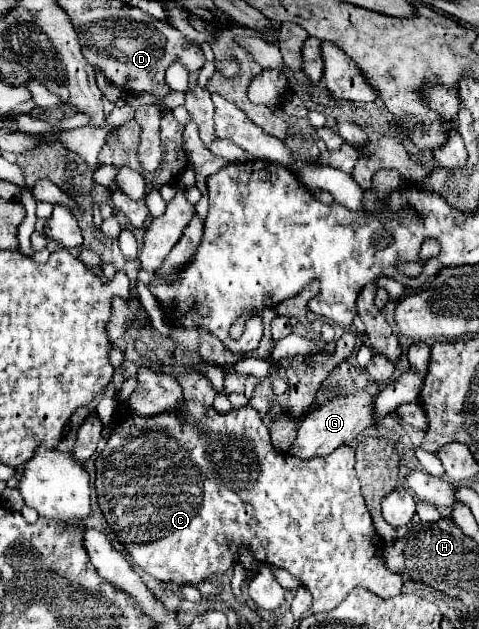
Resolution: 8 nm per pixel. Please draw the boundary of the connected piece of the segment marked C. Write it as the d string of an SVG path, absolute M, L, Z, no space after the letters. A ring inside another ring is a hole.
M185 401L183 411L161 413L161 415L149 417L149 419L137 419L135 415L129 419L123 419L121 425L107 439L107 445L101 451L101 455L95 459L95 467L97 467L95 491L97 491L99 507L101 507L107 523L111 527L115 527L113 533L117 535L117 539L125 547L125 551L131 555L131 559L145 573L153 575L159 581L171 581L175 585L179 585L179 583L197 585L201 581L217 577L221 573L225 573L231 567L231 563L237 561L239 545L247 545L249 551L255 555L255 559L269 563L273 567L287 569L293 577L297 577L303 583L303 587L313 595L311 613L323 613L323 611L335 609L349 595L349 591L353 587L365 587L371 593L379 595L381 599L389 599L389 597L395 597L401 593L401 587L403 587L401 575L391 573L385 567L385 561L383 561L385 541L375 533L371 515L369 515L365 499L361 495L359 479L355 475L355 449L351 445L341 445L327 457L313 457L313 459L303 461L299 457L293 457L287 453L277 453L273 449L273 445L269 443L269 429L263 425L263 421L259 419L259 413L253 407L245 405L241 409L231 409L229 413L219 415L213 407L203 407L199 401L195 401L195 403Z

